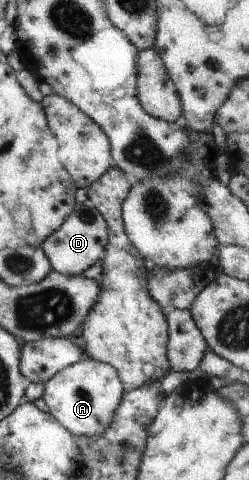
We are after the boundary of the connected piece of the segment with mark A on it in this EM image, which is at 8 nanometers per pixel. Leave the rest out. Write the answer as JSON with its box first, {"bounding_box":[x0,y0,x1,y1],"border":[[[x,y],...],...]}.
{"bounding_box":[43,357,124,436],"border":[[[84,357],[43,384],[43,399],[52,414],[74,436],[100,436],[113,422],[124,388],[111,365]]]}

